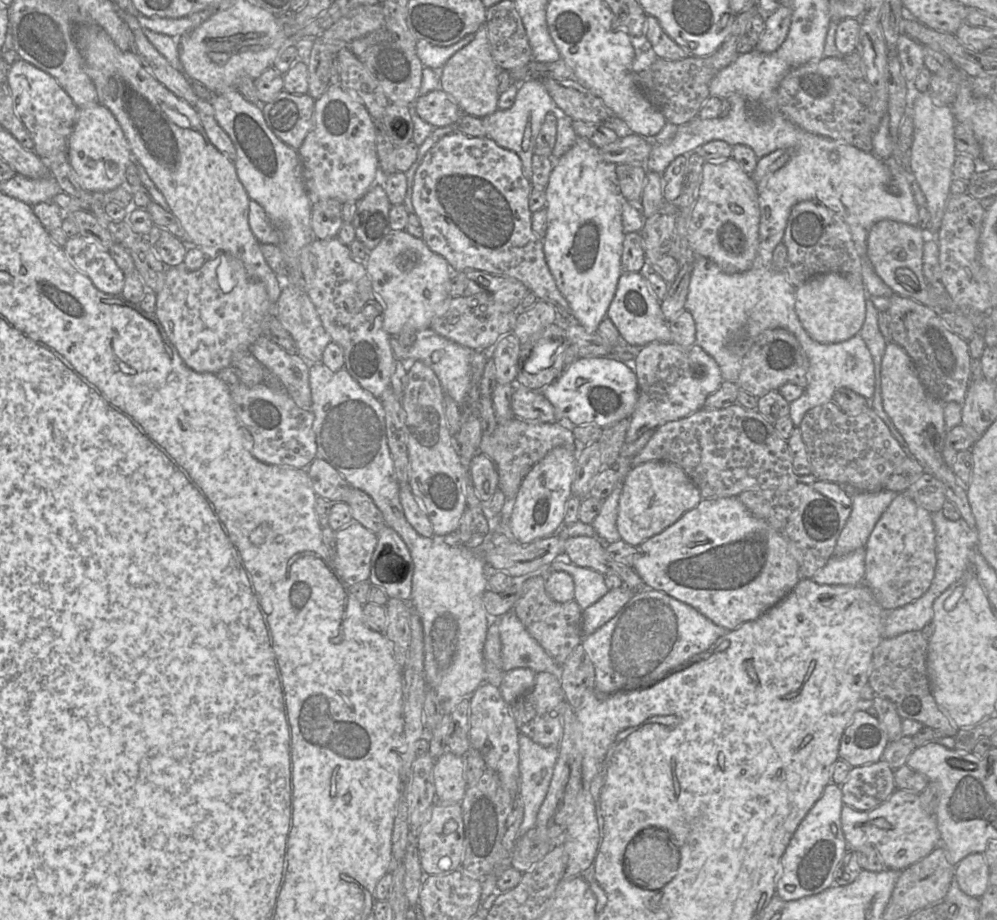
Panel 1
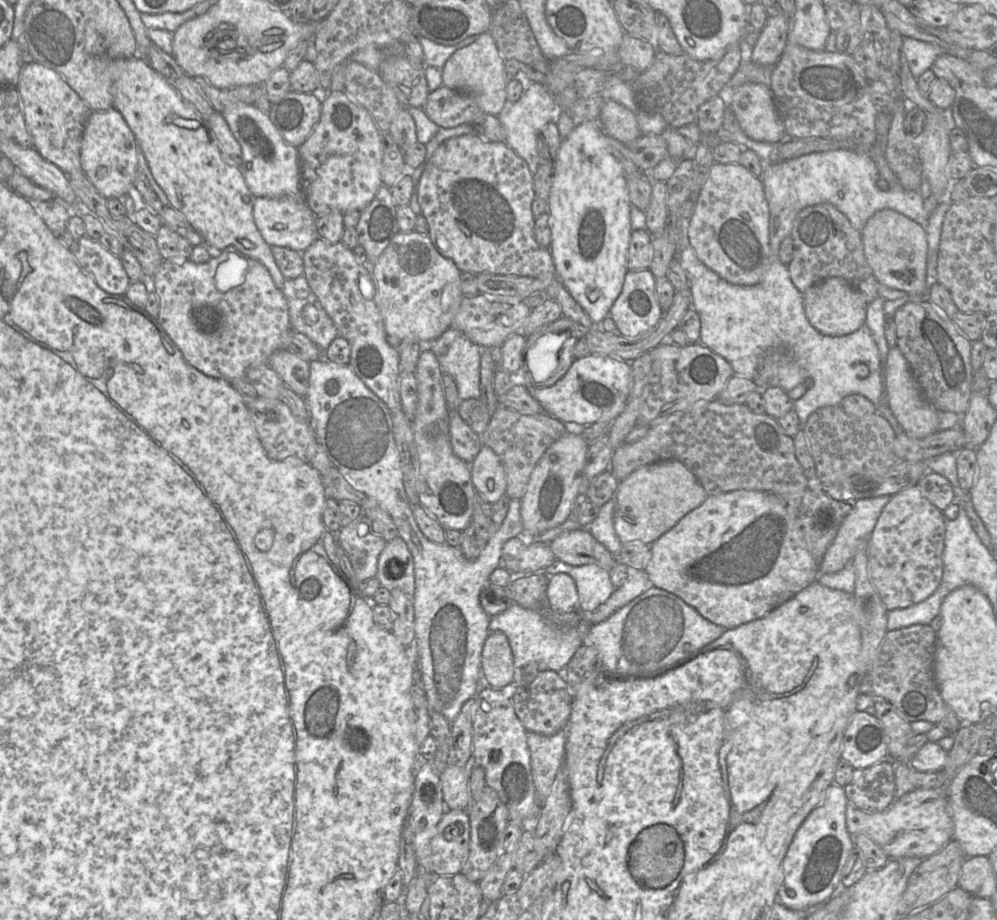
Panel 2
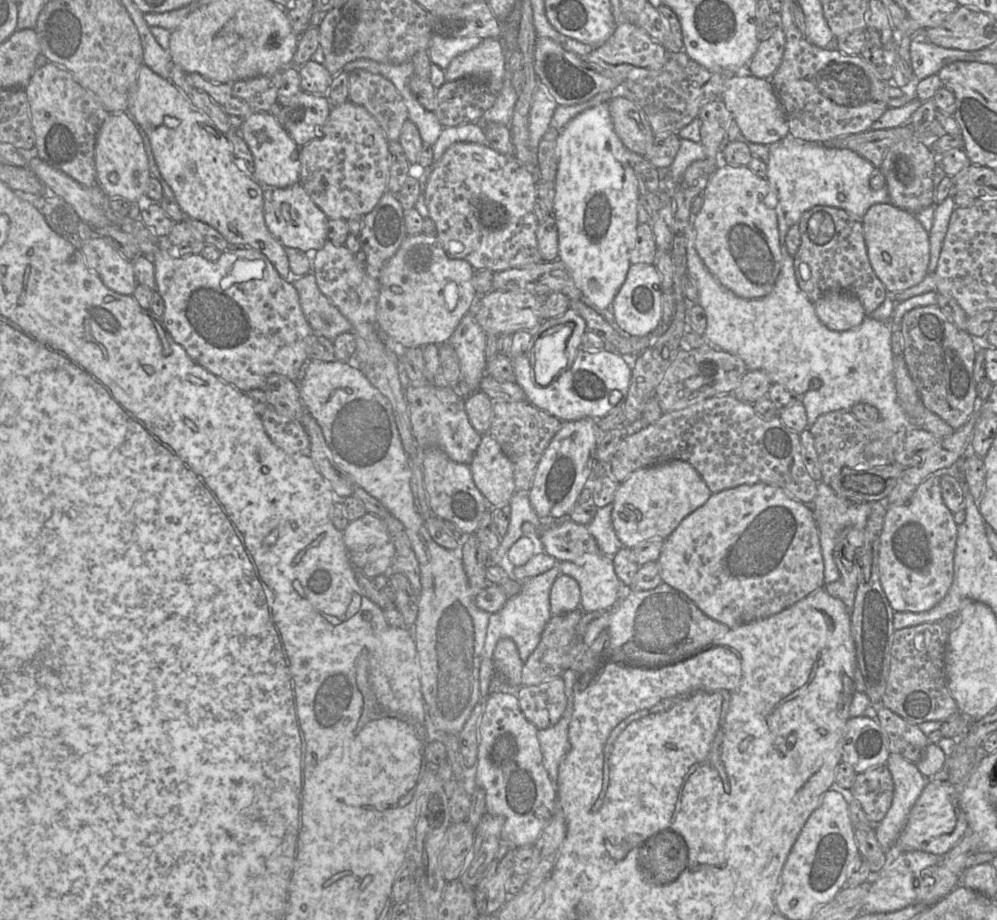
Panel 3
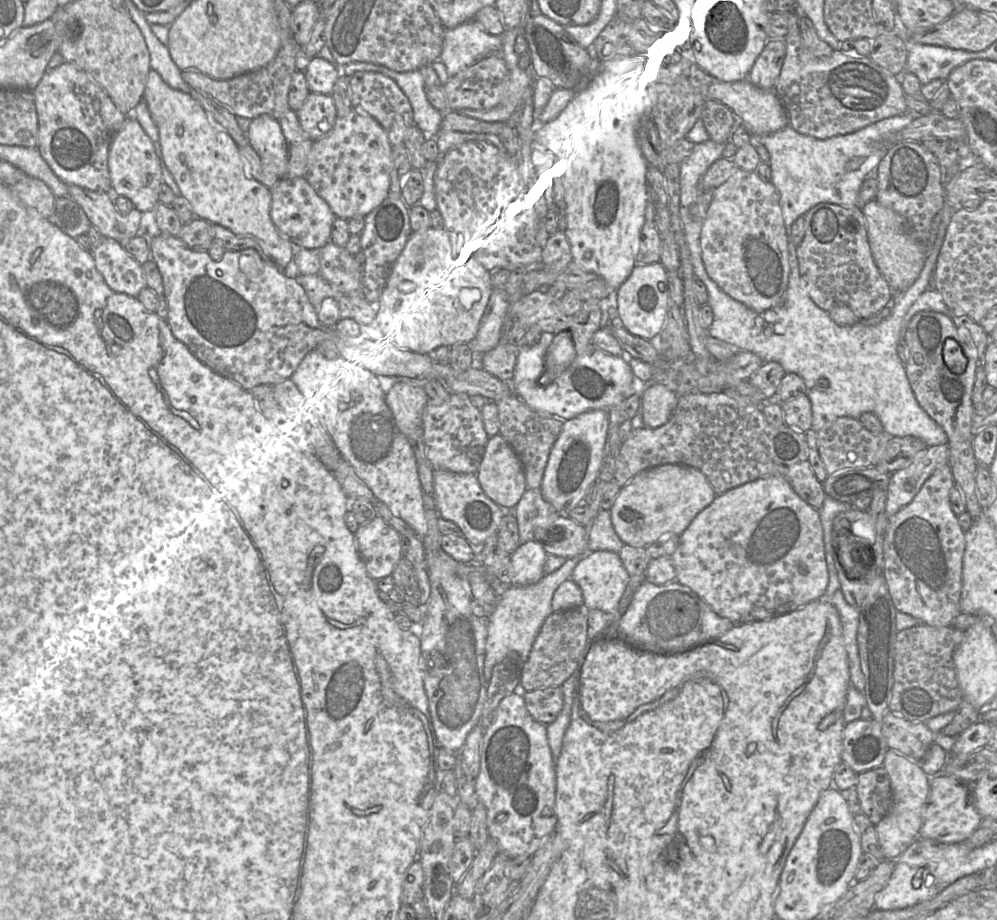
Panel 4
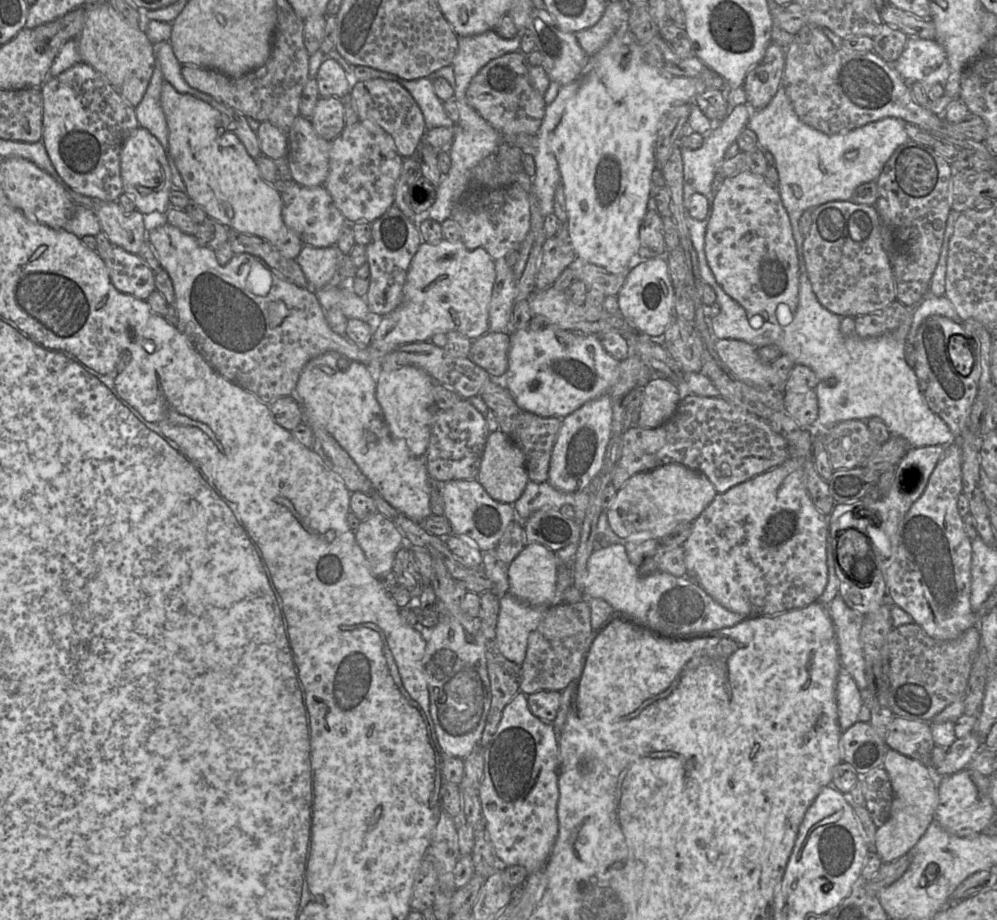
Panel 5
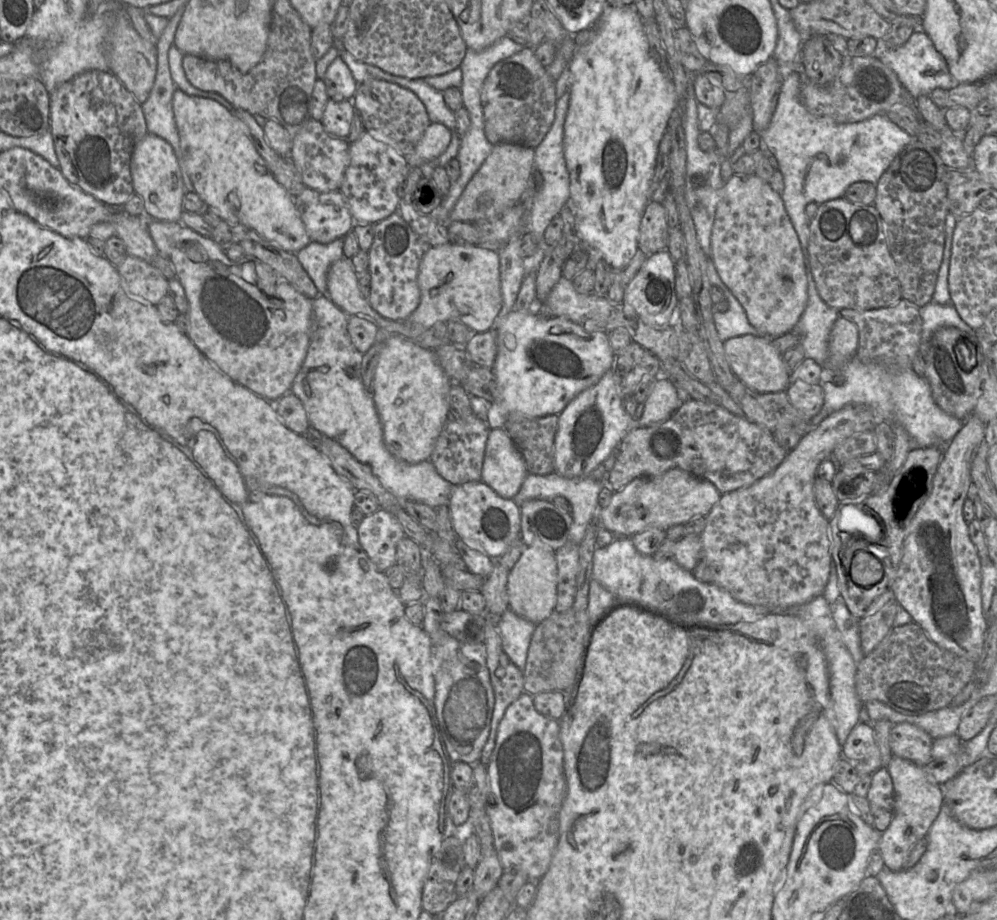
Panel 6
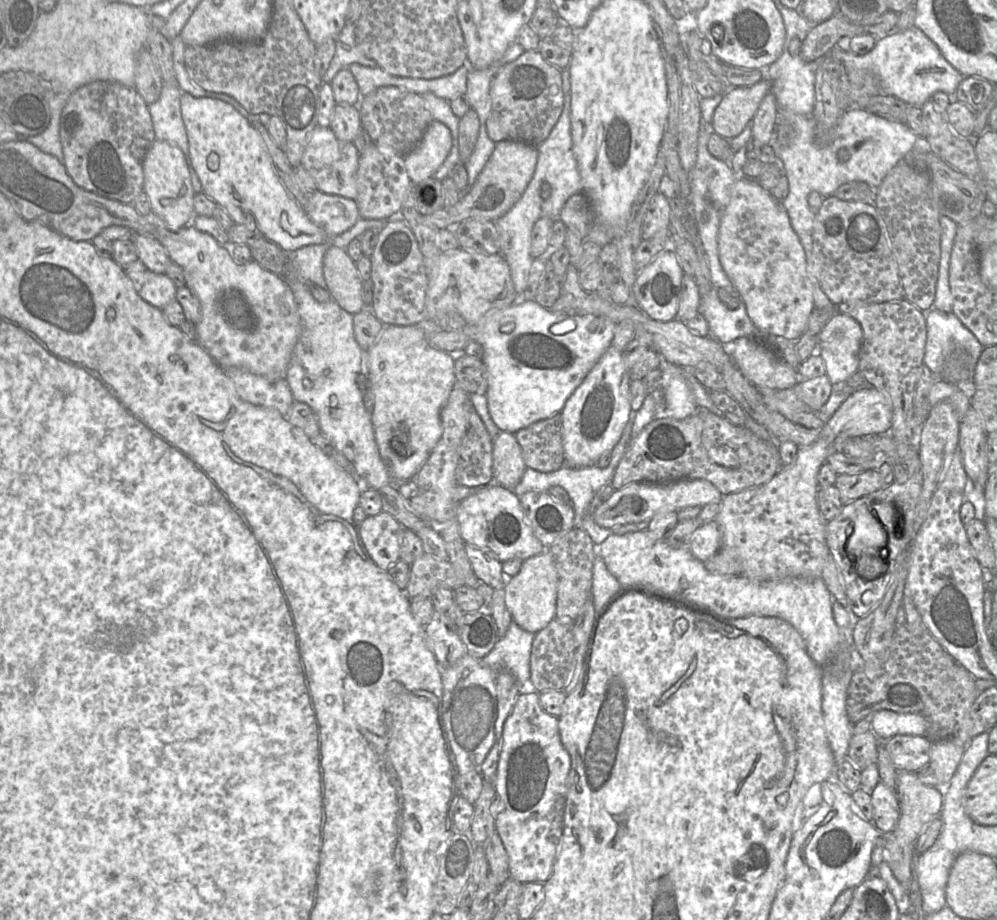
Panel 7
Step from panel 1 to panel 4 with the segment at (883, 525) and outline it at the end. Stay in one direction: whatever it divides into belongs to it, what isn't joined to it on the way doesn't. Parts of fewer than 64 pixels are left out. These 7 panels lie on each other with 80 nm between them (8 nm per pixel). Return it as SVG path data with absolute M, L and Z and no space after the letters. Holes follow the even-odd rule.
M949 463L938 467L914 499L890 520L883 557L884 577L895 609L933 627L950 626L960 613L965 532L953 512L949 493L955 485Z

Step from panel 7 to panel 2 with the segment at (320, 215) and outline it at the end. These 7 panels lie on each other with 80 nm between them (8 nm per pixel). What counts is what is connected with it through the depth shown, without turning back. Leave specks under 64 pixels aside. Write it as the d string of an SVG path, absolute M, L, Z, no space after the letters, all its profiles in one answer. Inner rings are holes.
M258 197L253 205L253 218L263 240L270 247L280 246L302 253L318 238L317 216L309 208L304 197Z

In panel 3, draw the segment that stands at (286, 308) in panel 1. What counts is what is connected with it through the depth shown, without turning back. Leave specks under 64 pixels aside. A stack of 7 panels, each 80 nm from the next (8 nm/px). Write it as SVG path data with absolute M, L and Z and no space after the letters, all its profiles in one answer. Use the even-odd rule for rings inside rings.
M312 273L291 278L290 282L298 293L302 312L314 335L333 342L342 333L352 333L352 325L319 290Z

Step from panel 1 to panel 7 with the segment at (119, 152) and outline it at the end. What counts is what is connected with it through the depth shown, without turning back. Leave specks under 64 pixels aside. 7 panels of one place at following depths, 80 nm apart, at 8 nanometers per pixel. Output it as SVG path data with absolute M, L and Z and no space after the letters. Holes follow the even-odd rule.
M155 140L143 161L144 193L148 196L151 209L172 231L179 231L195 217L195 191L191 182L186 158L180 148L167 142Z

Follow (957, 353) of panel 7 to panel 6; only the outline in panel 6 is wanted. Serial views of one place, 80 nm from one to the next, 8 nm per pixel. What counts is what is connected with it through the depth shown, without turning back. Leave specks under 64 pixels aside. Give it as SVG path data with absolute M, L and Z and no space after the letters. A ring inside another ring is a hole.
M930 301L921 307L919 311L922 319L919 353L922 354L922 357L934 331L944 326L953 326L968 333L970 335L969 340L975 344L976 354L981 351L978 341L974 335L974 330L969 325L966 325L951 303L942 305Z

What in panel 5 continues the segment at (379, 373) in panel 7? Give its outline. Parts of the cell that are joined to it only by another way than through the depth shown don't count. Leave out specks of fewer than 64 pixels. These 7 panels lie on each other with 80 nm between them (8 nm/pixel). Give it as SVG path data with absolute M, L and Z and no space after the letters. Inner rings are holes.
M415 366L382 370L376 383L376 398L391 434L395 438L404 440L410 451L417 457L424 457L429 445L432 418L436 411L433 396L434 383L430 375Z

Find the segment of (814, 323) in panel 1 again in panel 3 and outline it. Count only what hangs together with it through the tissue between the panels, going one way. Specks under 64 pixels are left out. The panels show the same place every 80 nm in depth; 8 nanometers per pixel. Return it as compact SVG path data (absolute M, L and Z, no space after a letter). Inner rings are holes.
M830 291L814 302L818 319L833 331L850 330L866 318L860 300L844 291Z

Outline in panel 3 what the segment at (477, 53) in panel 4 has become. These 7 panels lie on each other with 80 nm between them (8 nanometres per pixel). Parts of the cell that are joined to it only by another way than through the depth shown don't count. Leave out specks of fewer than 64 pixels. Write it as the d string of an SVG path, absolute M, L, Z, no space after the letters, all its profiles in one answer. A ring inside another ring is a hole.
M433 34L427 52L431 62L445 70L456 56L477 47L481 41L478 36L446 38Z

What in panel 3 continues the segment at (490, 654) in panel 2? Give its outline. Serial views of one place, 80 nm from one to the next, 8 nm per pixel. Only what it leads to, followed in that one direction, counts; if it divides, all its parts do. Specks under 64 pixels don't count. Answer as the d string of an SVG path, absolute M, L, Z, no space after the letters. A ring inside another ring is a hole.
M500 639L493 652L493 674L500 676L509 686L521 685L523 662L511 639Z

